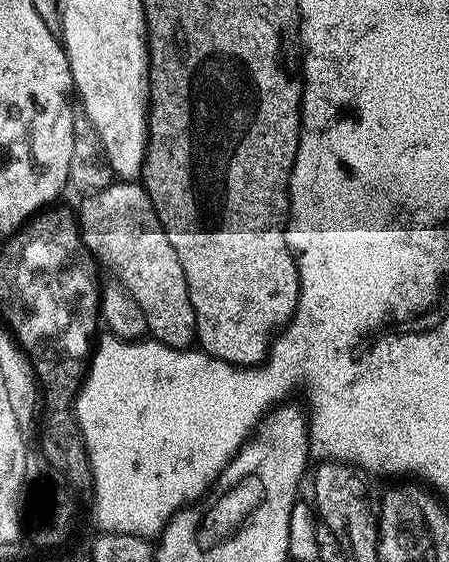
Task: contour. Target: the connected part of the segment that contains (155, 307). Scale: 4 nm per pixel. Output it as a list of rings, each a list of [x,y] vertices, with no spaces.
[[[115,181],[101,193],[86,196],[82,202],[83,208],[78,208],[77,218],[85,245],[96,260],[102,264],[104,262],[115,273],[114,278],[123,284],[133,301],[141,305],[150,338],[156,343],[164,343],[167,347],[190,348],[196,342],[195,314],[185,285],[185,269],[181,269],[177,252],[174,251],[173,245],[169,245],[169,237],[145,188],[135,181]]]

